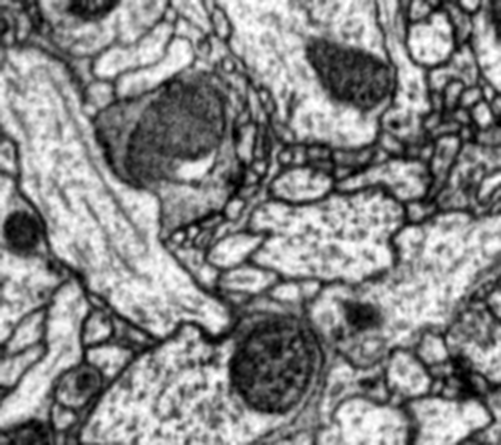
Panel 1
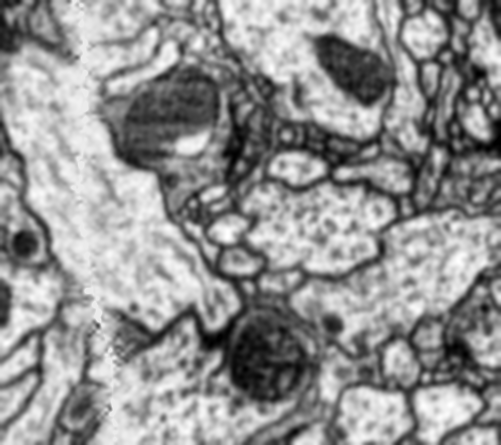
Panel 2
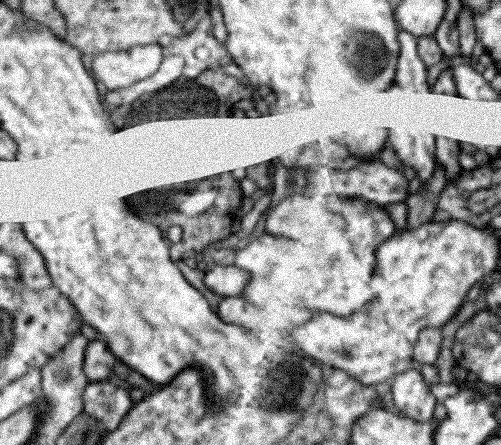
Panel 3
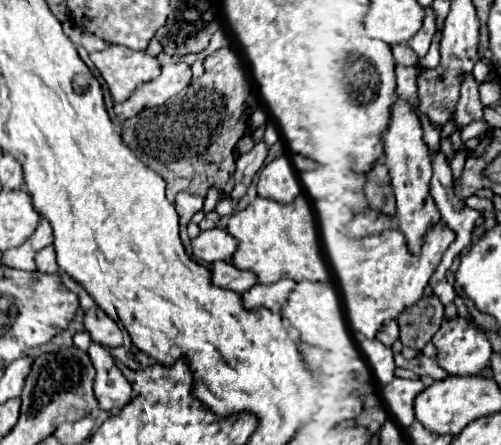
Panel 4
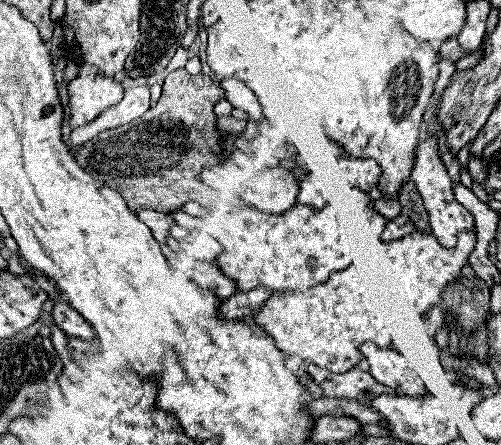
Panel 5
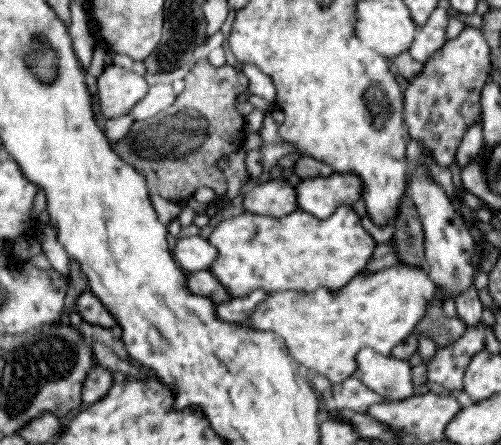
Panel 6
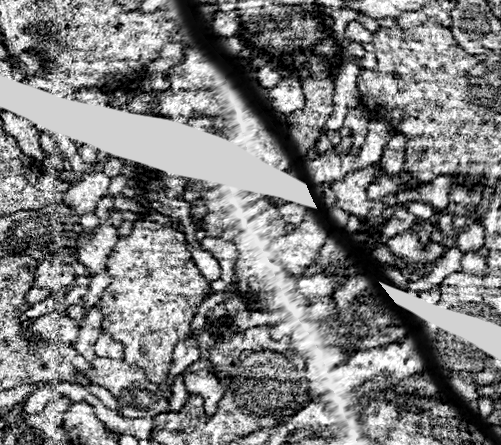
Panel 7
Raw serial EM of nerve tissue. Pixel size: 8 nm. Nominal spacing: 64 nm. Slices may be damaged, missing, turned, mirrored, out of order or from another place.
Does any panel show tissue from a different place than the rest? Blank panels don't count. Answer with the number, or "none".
7

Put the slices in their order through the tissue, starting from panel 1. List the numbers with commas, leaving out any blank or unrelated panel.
1, 2, 3, 4, 5, 6

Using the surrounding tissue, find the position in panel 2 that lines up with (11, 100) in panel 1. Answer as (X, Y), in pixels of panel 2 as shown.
(17, 109)

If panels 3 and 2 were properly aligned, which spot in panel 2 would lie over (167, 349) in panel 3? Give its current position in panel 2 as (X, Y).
(163, 305)

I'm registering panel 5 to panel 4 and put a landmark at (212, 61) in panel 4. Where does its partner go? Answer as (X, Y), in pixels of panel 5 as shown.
(173, 83)

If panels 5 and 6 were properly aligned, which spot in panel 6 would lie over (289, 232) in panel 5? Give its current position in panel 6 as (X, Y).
(294, 234)

